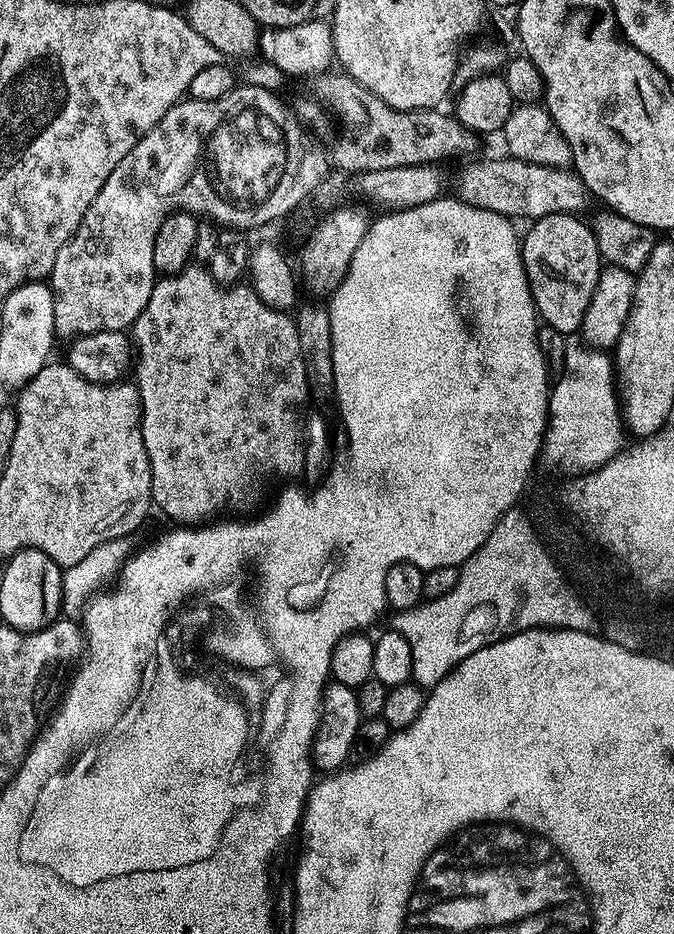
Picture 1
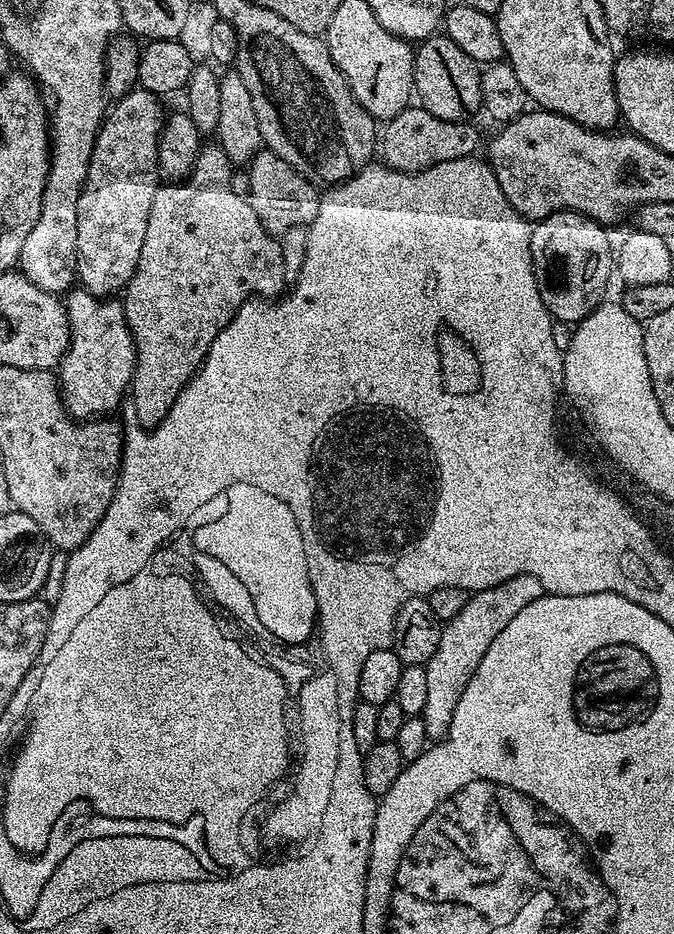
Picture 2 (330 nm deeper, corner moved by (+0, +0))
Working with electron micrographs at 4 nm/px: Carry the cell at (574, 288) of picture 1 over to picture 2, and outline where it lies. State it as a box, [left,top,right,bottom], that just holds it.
[532,212,614,326]

